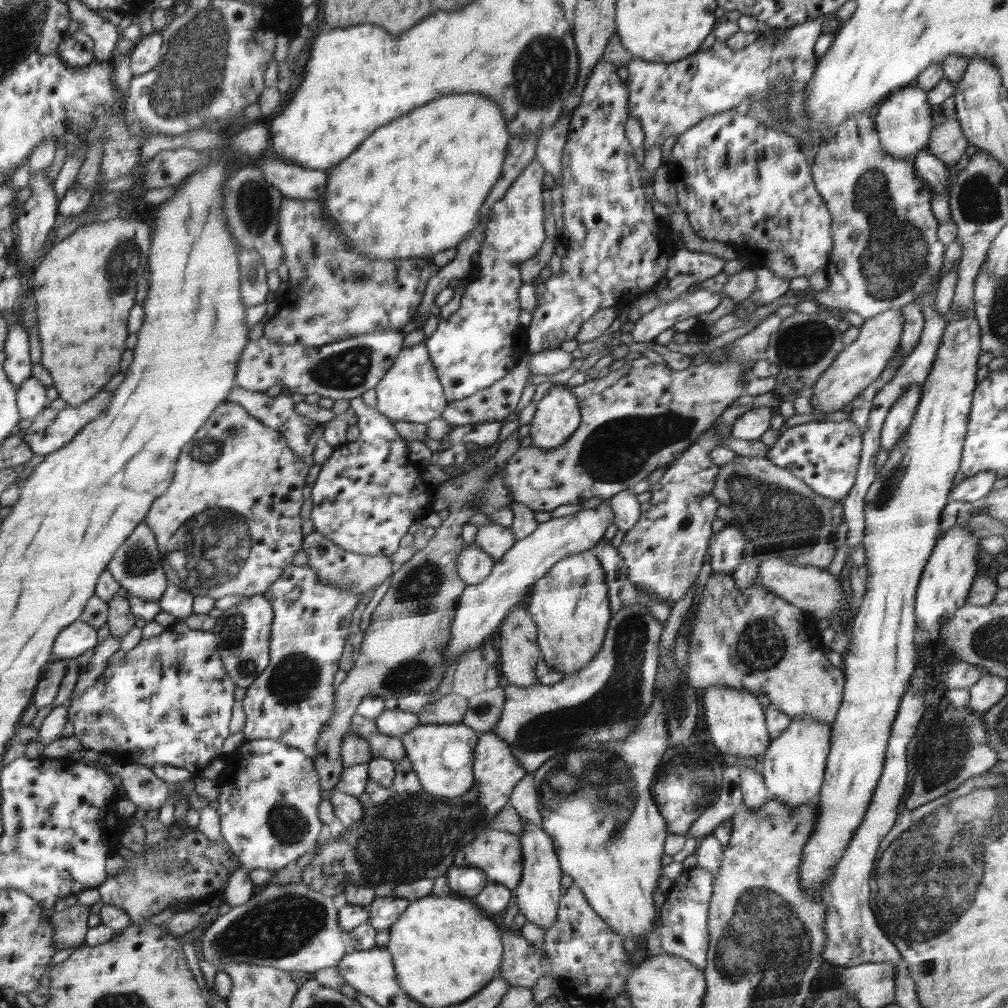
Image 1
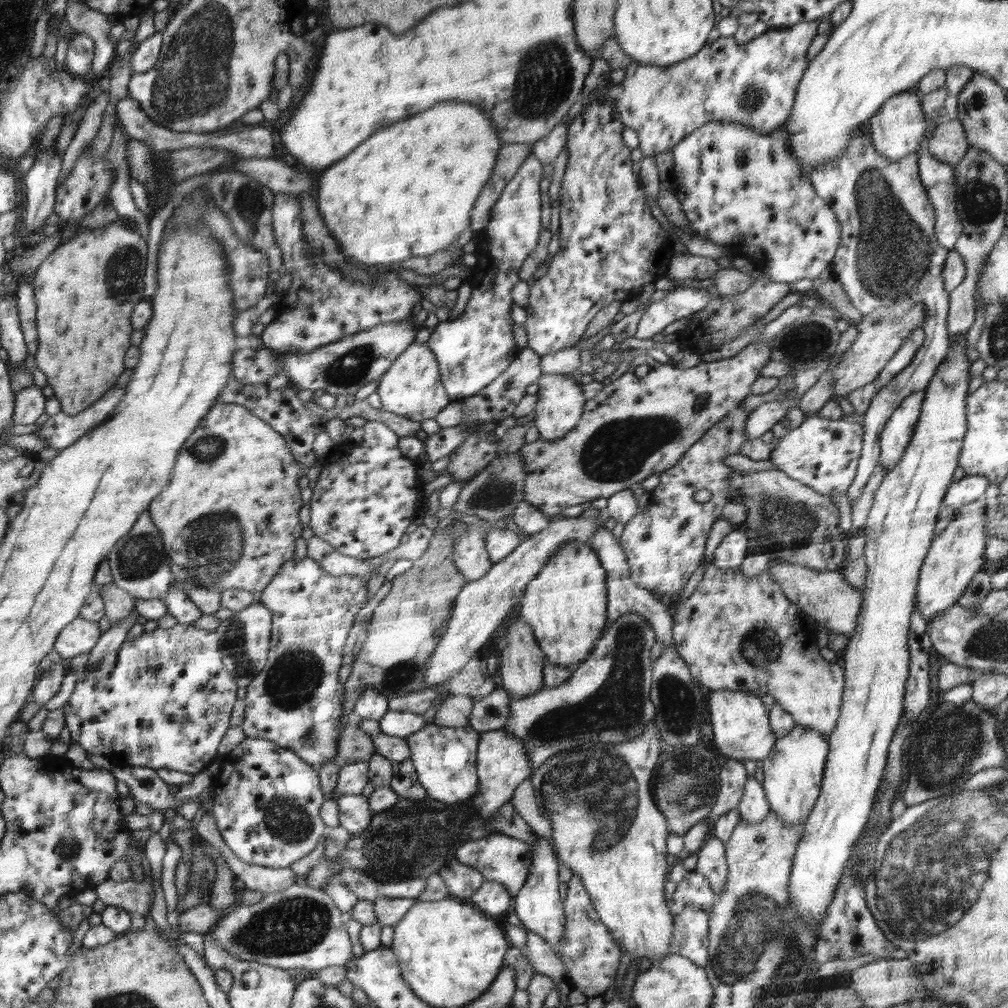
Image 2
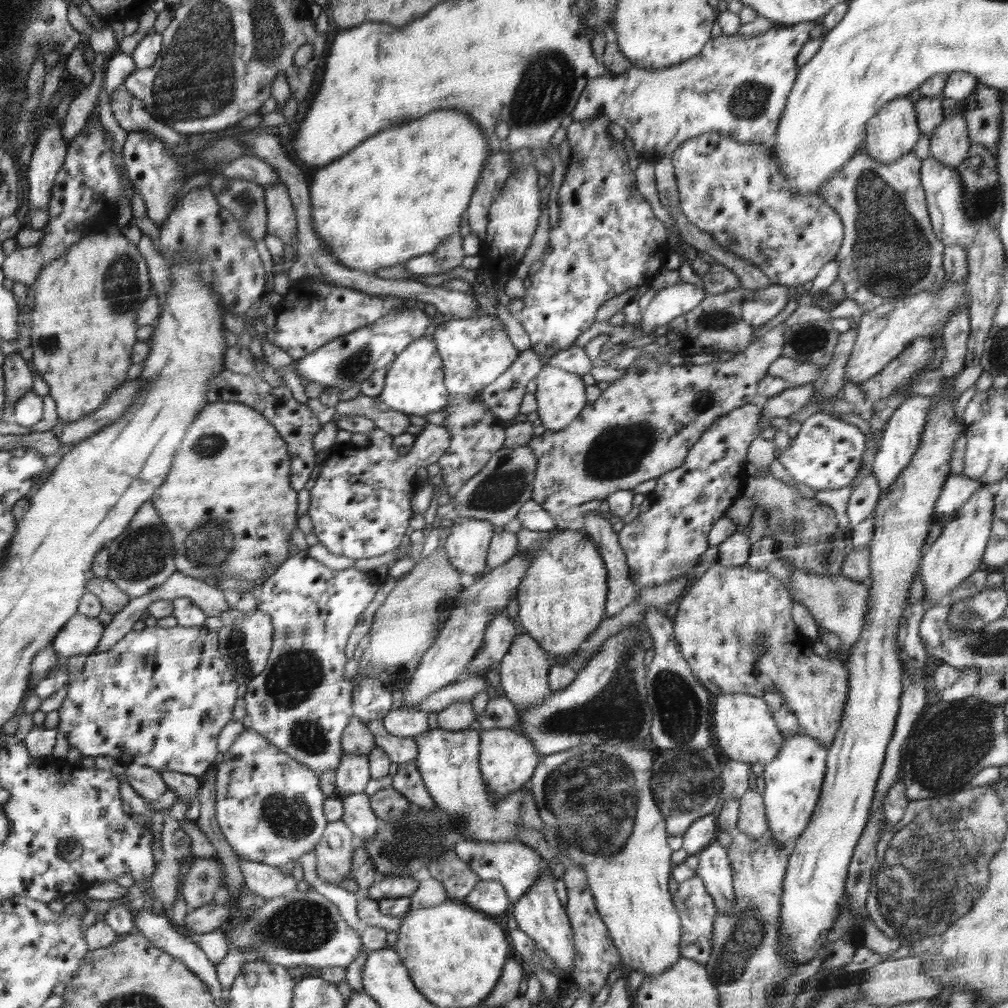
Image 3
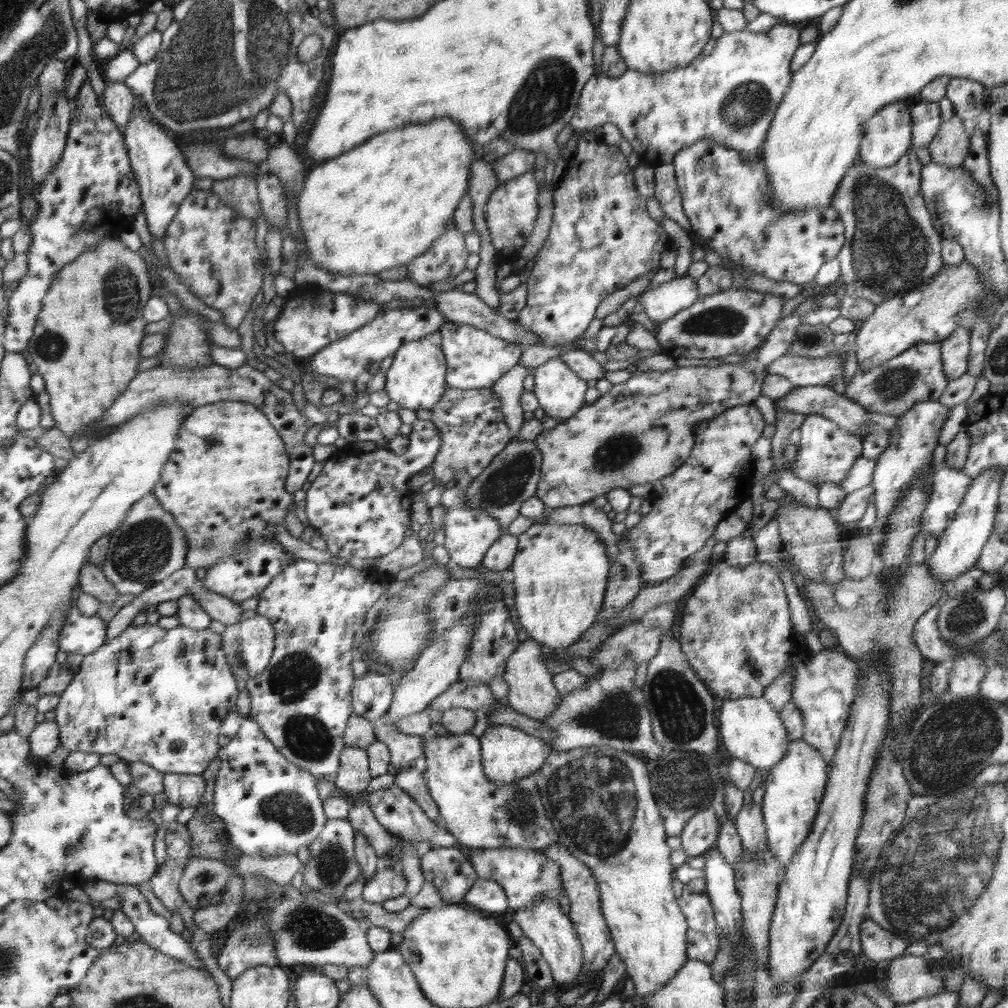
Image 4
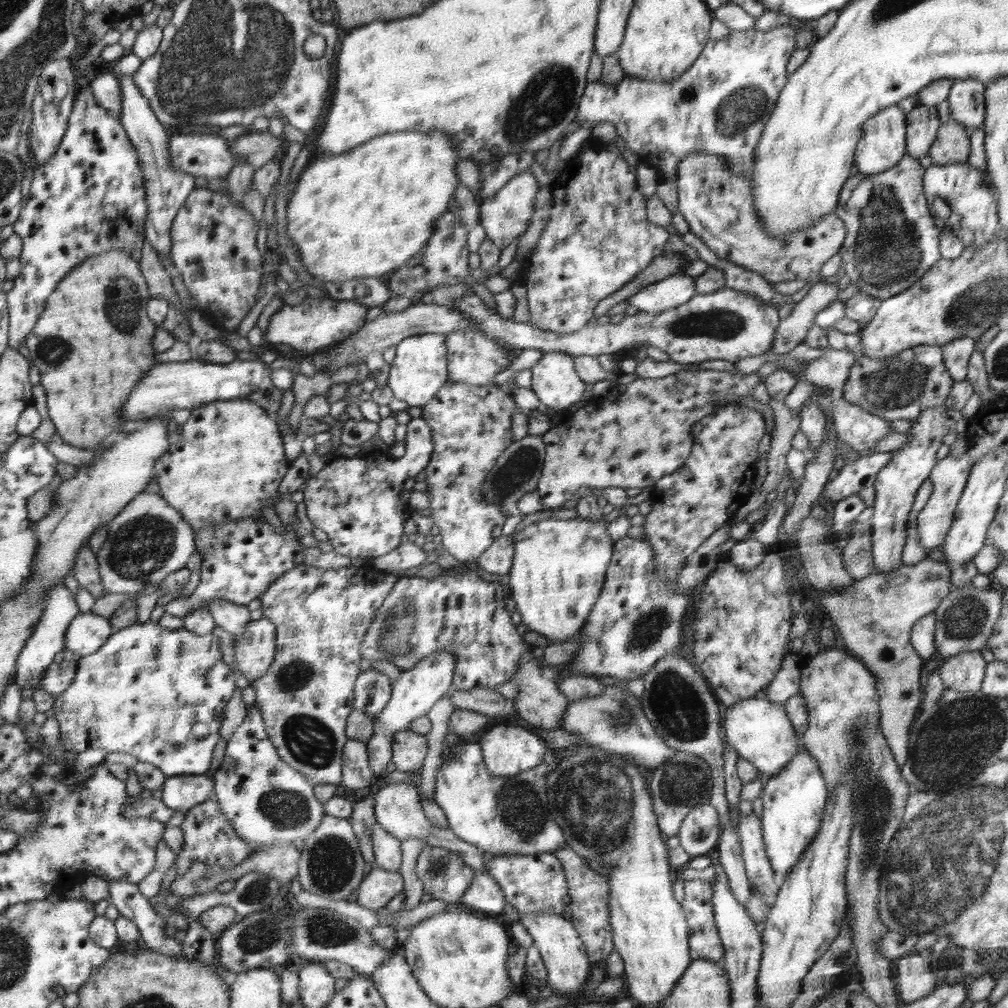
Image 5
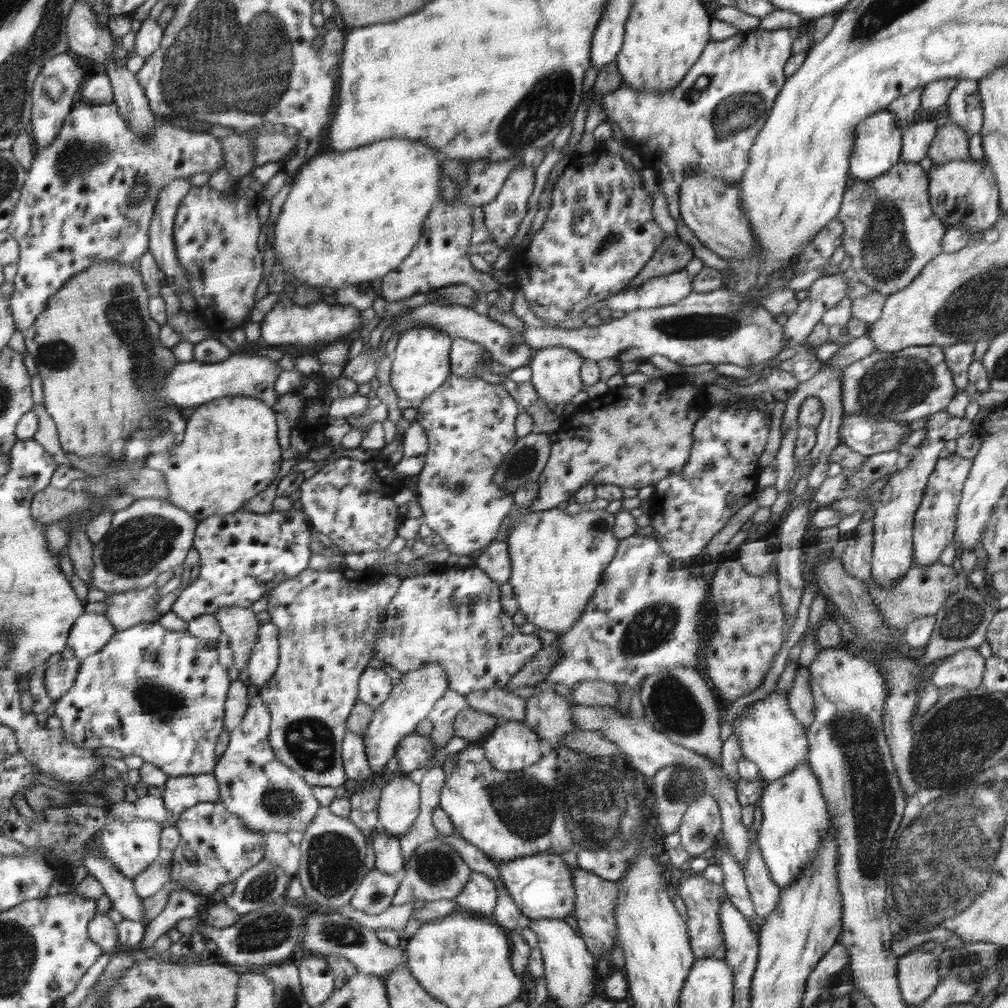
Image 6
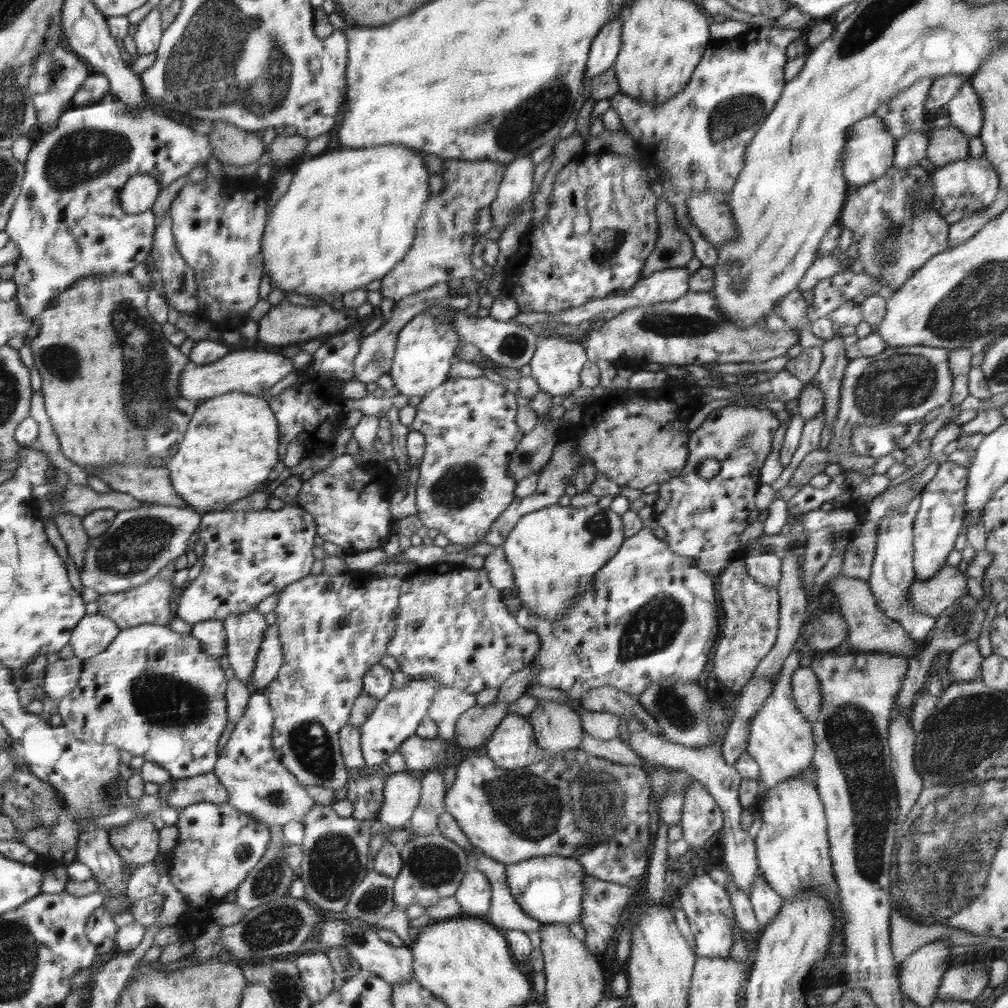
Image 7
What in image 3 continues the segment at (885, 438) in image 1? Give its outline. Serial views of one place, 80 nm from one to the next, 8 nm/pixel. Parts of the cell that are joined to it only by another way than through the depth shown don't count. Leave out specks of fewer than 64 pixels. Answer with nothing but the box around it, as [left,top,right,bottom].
[871,394,933,493]

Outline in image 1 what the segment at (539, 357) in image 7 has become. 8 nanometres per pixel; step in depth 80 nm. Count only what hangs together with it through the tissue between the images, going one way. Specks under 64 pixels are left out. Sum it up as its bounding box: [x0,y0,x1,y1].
[530,385,582,450]

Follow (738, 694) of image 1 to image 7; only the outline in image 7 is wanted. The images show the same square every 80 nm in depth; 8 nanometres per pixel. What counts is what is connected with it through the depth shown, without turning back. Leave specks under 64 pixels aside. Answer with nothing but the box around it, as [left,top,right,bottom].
[745,645,815,790]

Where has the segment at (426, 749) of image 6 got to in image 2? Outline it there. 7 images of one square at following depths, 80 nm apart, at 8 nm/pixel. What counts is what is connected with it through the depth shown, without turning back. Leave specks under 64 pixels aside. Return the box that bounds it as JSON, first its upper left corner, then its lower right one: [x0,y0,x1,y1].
[356,719,411,764]

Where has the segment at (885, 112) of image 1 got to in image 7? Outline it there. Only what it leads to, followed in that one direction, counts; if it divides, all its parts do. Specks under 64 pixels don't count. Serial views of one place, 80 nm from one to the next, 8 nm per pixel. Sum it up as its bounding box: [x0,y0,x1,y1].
[843,114,897,189]

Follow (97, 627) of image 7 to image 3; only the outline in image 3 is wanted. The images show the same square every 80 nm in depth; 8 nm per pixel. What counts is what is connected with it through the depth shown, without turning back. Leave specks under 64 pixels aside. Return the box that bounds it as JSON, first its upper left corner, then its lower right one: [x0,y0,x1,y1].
[52,613,105,658]

